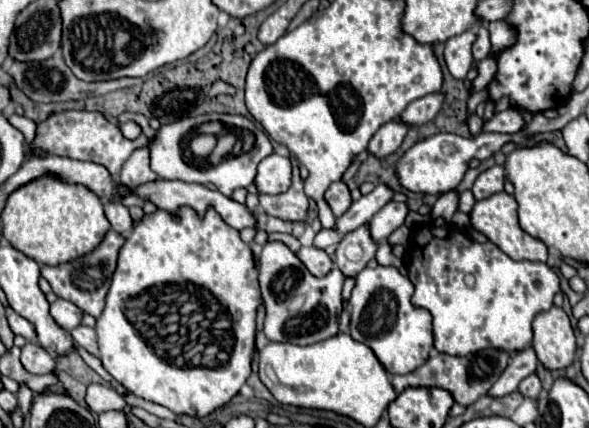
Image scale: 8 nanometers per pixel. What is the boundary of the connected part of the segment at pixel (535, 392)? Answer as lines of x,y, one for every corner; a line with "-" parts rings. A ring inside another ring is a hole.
535,373
529,375
529,377
525,377
525,379
519,383
519,391
523,393
523,397
537,401
537,397
539,397
539,393
541,393
541,381
539,381
539,377
537,377

